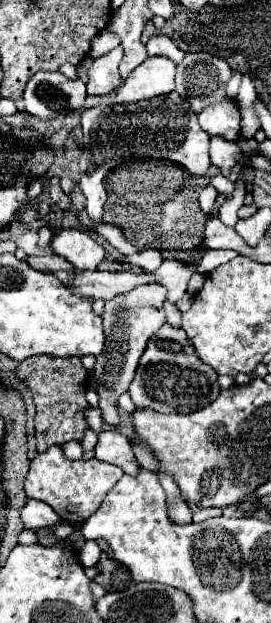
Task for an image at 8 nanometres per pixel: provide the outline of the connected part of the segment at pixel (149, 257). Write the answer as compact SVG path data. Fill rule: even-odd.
M147 249L147 251L139 253L139 255L123 255L123 261L133 263L133 265L141 267L143 271L153 271L153 269L155 269L163 259L161 259L161 255L159 255L159 253L155 253L155 251L151 251L151 249Z

